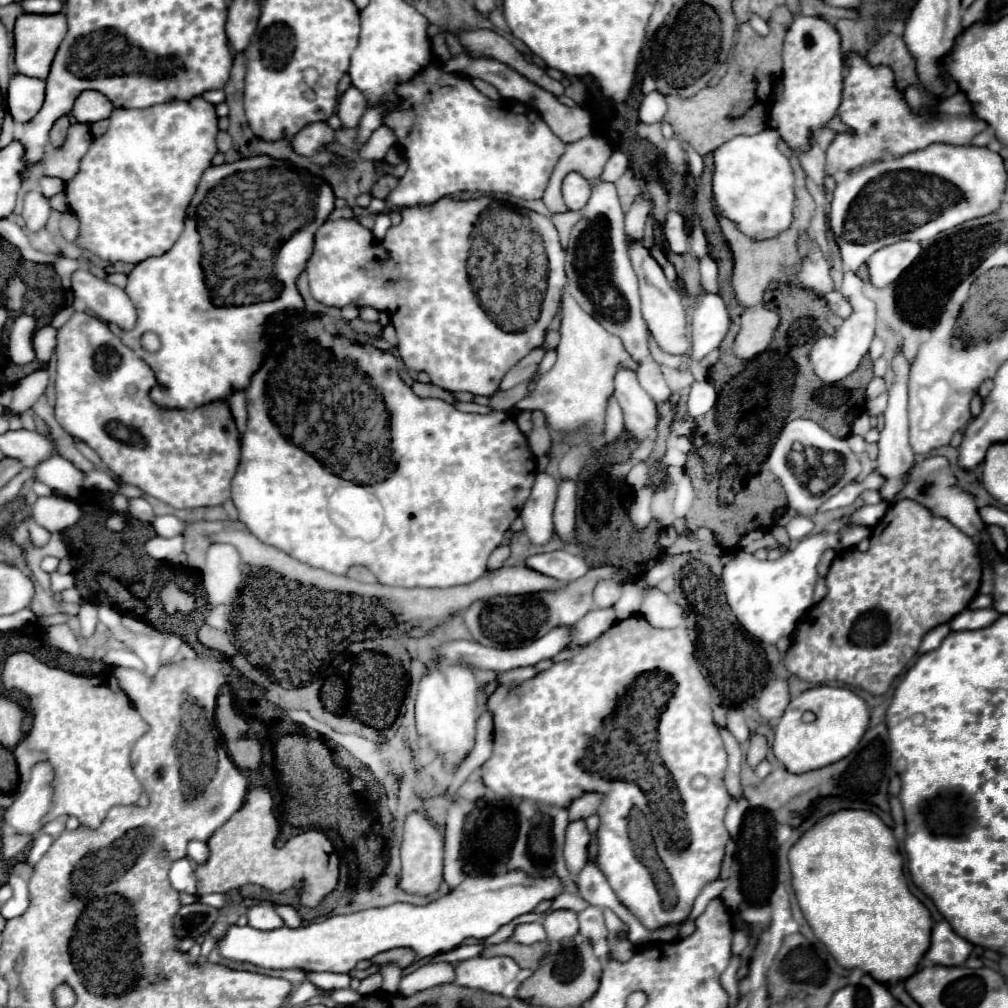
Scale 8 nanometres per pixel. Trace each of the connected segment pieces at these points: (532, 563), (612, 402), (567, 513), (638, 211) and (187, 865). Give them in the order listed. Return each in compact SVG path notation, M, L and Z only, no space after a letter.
M555 550L555 552L529 556L527 566L531 570L537 570L539 574L557 578L559 582L571 582L589 572L587 562L581 556L571 554L569 550Z
M609 398L609 406L605 408L605 440L615 442L621 432L623 432L621 406L615 398Z
M561 480L553 512L553 524L555 534L565 544L575 542L575 518L577 518L577 484L575 480Z
M637 198L631 210L625 214L625 236L627 244L643 242L643 226L651 212L651 202L645 198Z
M181 858L181 860L173 862L173 866L169 870L169 880L175 890L199 896L197 880L195 880L195 862L191 862L189 858Z

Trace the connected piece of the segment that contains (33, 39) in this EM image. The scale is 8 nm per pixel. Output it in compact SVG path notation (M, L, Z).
M21 14L15 22L15 64L17 72L33 78L47 78L49 66L61 40L67 34L67 20L59 14Z

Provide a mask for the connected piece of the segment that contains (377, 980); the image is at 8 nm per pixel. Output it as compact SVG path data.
M378 973L363 979L359 985L358 992L362 995L374 994L380 990L382 985L382 976Z

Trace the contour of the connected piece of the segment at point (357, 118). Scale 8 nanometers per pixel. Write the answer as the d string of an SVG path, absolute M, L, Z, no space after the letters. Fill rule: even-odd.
M351 86L341 98L339 98L339 118L343 122L345 128L355 128L359 126L365 110L367 110L369 102L365 98L365 94L361 94L361 90L357 90L355 86Z

